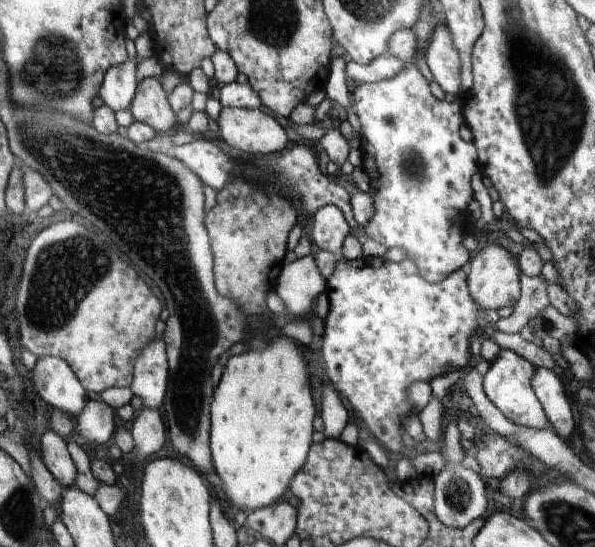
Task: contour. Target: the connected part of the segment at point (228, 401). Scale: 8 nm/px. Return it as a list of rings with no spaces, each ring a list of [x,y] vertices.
[[[281,333],[262,351],[248,351],[230,357],[220,385],[214,391],[210,413],[214,419],[214,435],[209,435],[210,447],[214,447],[211,455],[228,501],[247,510],[272,505],[286,493],[296,473],[304,469],[312,445],[312,421],[316,417],[316,407],[310,389],[308,359],[302,345]]]

